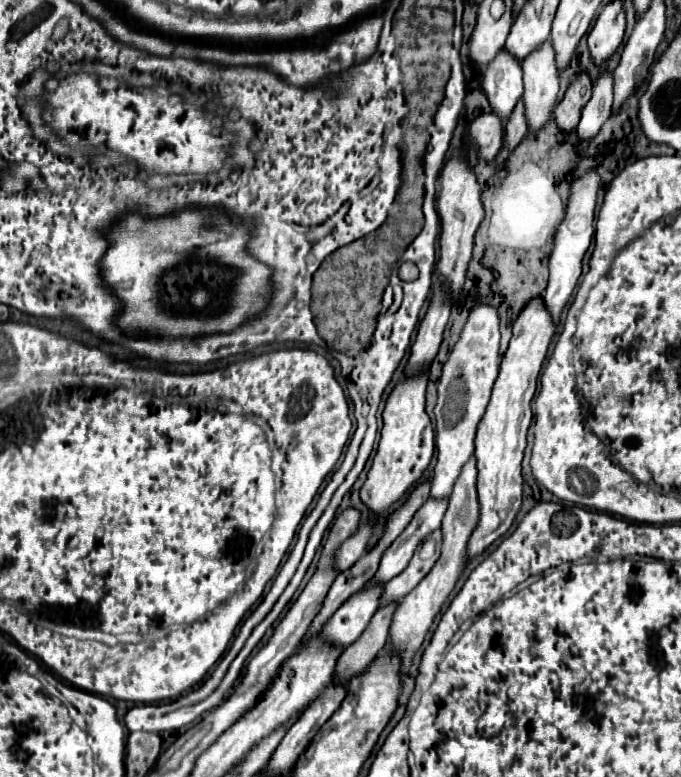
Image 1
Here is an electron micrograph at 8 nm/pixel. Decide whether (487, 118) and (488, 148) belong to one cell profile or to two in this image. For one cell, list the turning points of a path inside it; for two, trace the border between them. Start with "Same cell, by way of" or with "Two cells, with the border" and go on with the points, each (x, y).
Same cell, by way of (495, 141), (490, 149)

